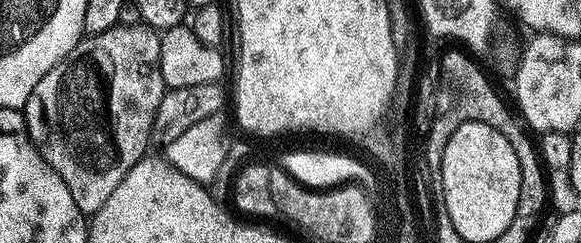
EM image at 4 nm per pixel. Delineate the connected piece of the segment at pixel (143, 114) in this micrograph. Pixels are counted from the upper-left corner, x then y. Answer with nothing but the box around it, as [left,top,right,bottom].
[23,23,167,215]

